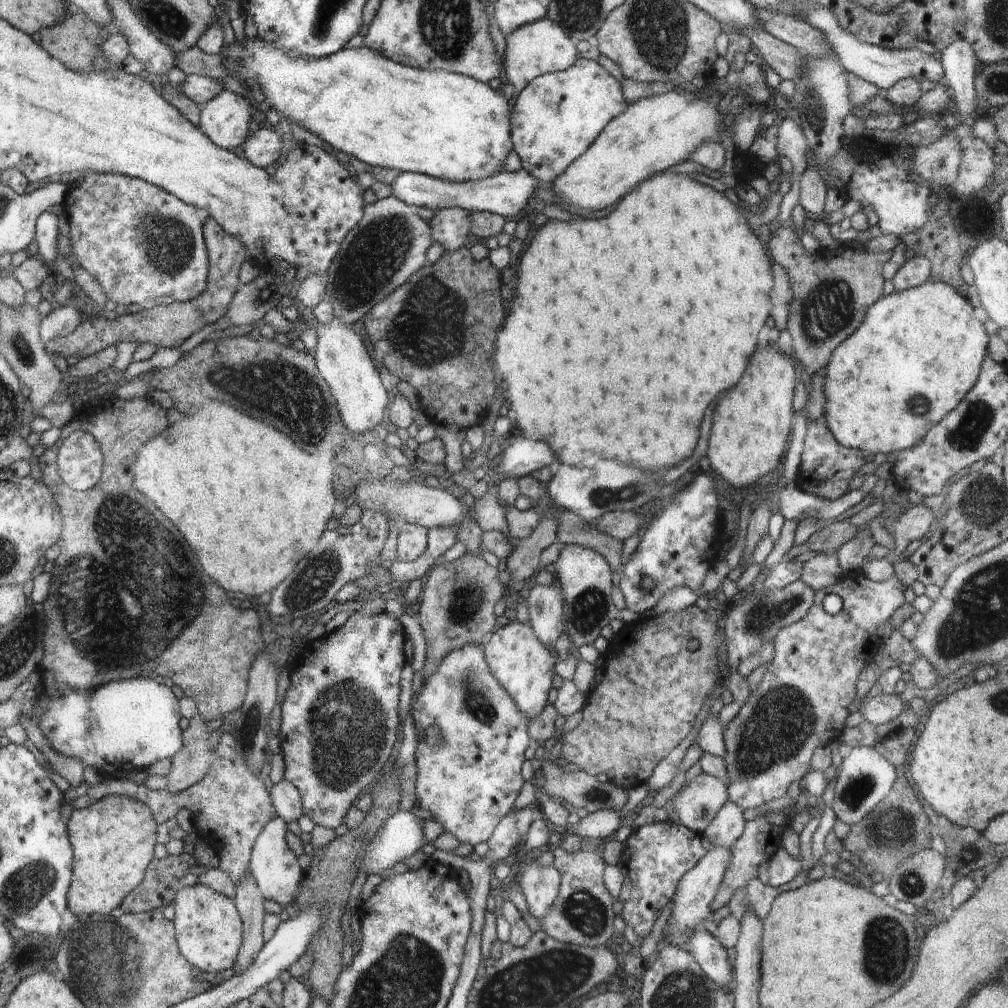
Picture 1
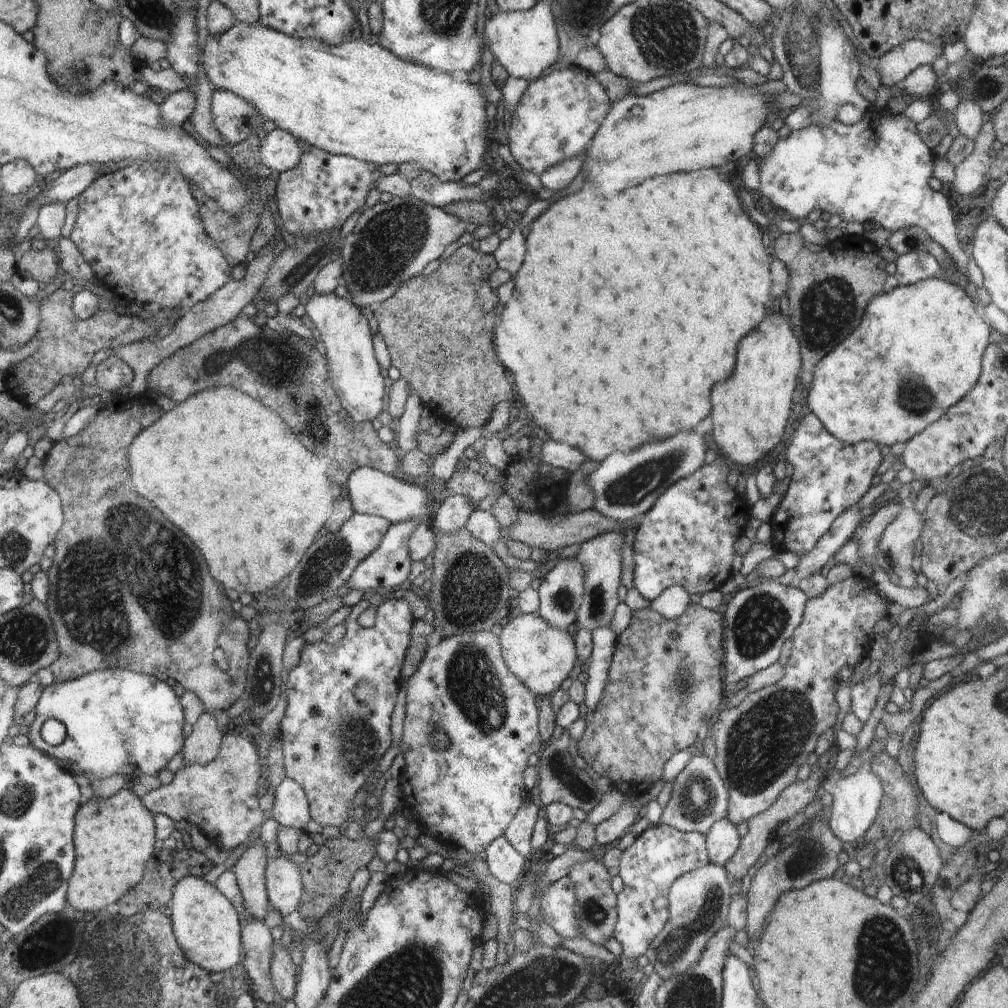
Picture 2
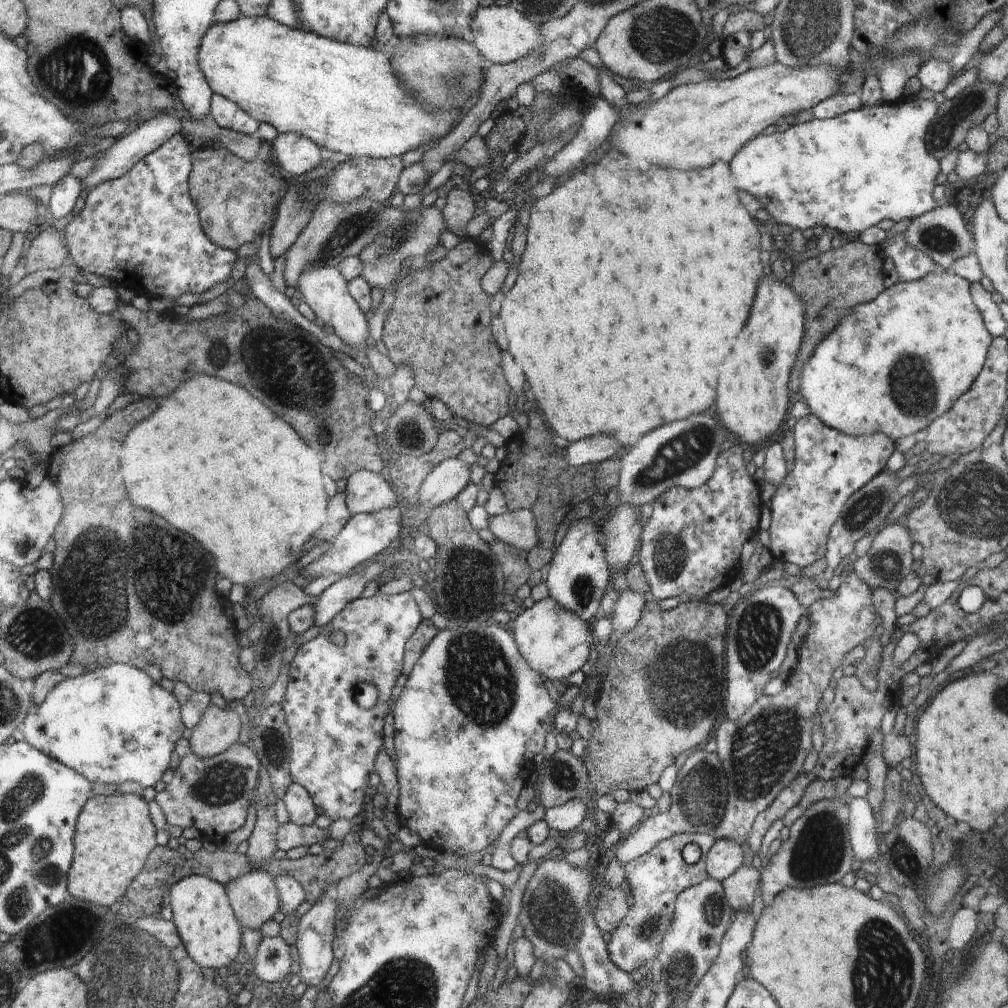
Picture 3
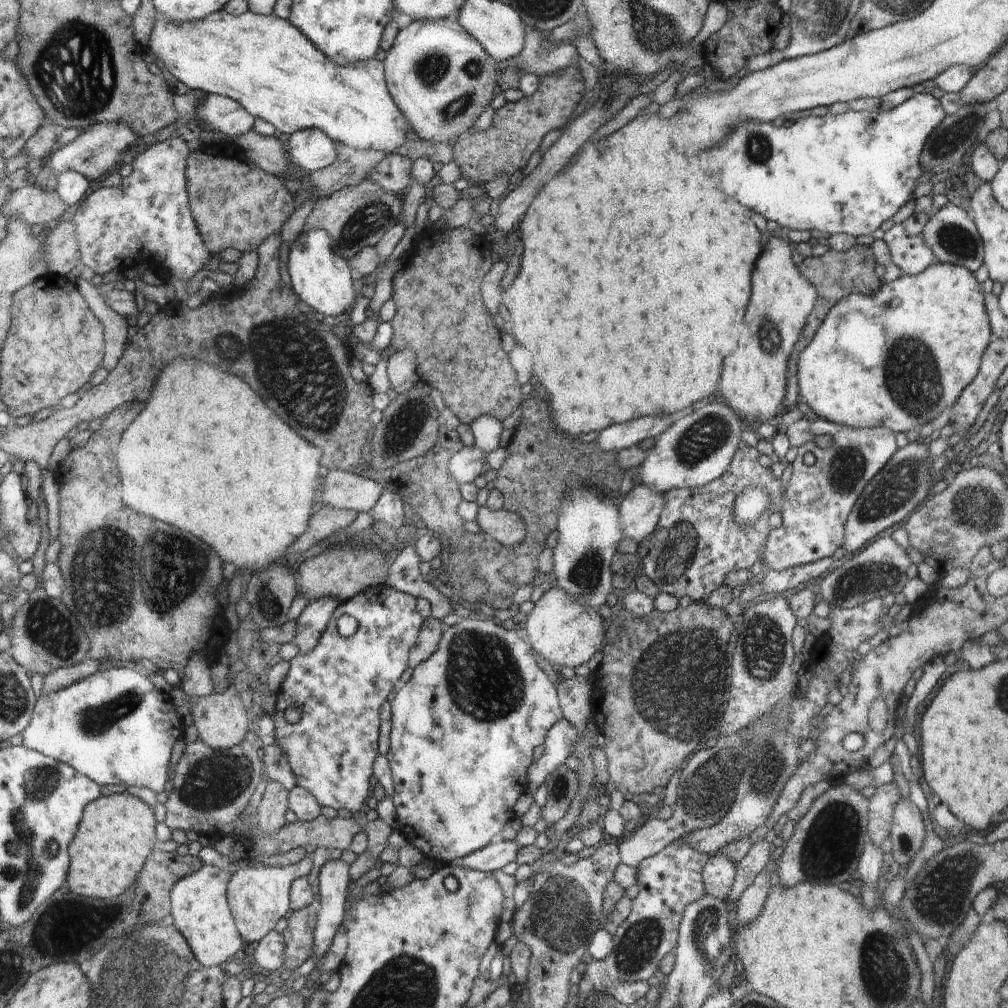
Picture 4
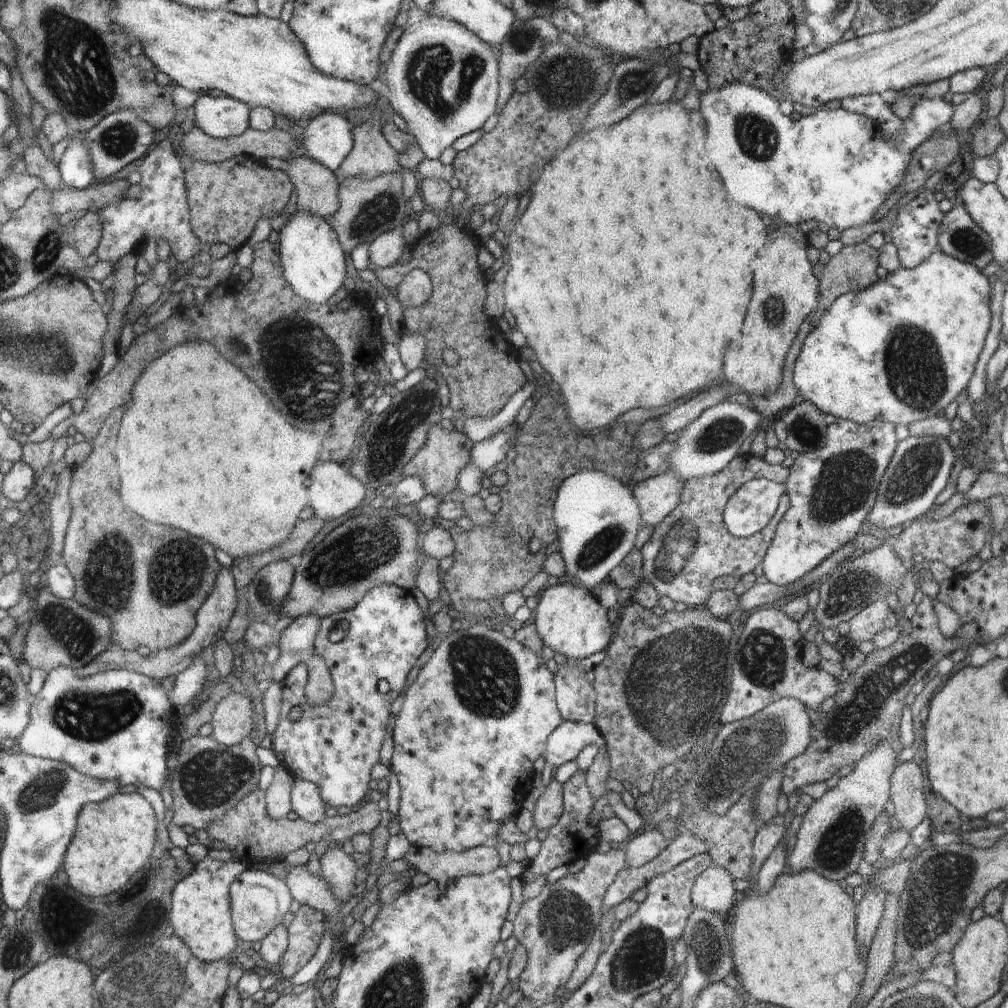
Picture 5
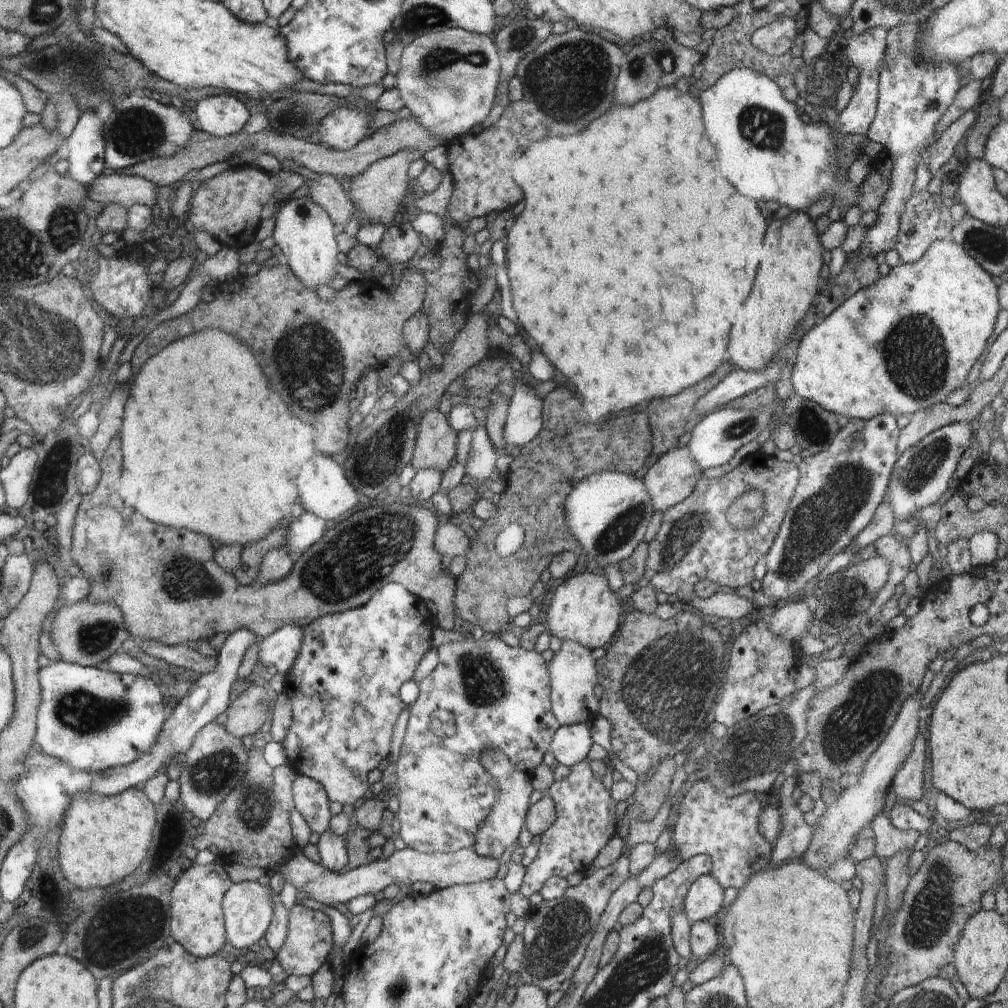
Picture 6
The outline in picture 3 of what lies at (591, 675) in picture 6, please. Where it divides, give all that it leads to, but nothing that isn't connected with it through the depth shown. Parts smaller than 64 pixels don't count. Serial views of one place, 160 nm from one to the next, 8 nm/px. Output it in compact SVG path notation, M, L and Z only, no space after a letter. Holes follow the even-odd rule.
M573 798L562 806L547 809L544 819L549 828L559 830L563 834L574 828L578 830L580 823L590 811L589 807L582 799Z

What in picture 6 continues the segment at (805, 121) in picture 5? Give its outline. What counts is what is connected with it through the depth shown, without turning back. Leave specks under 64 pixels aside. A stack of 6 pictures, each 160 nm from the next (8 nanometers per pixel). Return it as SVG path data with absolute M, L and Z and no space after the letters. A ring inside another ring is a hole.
M882 27L871 28L857 35L850 40L843 41L846 48L846 56L852 65L859 69L858 86L855 88L853 95L842 113L839 113L836 126L837 131L841 134L860 135L862 139L866 137L871 122L874 120L877 111L877 92L879 90L879 69L885 58L887 49L887 30ZM735 68L725 72L714 86L699 96L704 106L704 116L708 116L708 132L712 132L712 140L716 140L716 148L720 148L720 160L724 160L724 176L728 176L728 180L732 180L744 196L778 202L792 210L806 210L812 202L833 195L833 204L840 205L844 218L844 206L851 203L851 197L857 196L858 191L852 190L849 180L845 185L839 181L838 163L833 160L833 157L836 158L833 131L827 122L803 123L796 113L796 104L785 97L785 90L777 81L754 69Z

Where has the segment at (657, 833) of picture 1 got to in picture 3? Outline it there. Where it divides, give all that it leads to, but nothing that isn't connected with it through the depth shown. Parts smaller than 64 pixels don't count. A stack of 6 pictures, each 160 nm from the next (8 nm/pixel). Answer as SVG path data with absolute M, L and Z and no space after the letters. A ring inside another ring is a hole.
M676 833L669 839L660 841L650 852L627 862L623 867L625 877L631 886L630 906L626 918L611 934L607 943L610 960L622 970L634 972L647 960L661 951L665 936L674 924L675 904L678 896L690 887L703 883L708 876L706 855L715 844L715 837L709 833ZM689 842L701 848L700 860L689 865L682 857L682 849Z

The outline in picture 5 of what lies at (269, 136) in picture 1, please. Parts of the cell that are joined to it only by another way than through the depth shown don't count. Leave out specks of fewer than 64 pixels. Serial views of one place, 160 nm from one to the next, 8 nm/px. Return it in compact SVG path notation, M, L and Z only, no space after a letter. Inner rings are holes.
M324 112L304 125L304 154L329 168L341 182L346 176L339 174L344 158L353 150L352 126L347 117Z

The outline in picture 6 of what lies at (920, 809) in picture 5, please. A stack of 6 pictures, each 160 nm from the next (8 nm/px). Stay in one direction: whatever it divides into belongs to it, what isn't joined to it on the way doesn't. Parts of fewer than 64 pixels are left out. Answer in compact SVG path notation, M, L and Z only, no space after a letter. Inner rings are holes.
M920 733L917 734L916 744L913 744L912 754L907 756L902 768L895 774L891 787L897 794L898 801L918 800L923 794L923 774L926 768L926 742Z

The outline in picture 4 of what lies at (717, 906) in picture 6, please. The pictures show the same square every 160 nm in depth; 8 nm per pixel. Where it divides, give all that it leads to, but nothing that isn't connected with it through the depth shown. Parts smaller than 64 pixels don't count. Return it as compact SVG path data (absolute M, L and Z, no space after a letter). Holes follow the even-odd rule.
M717 853L711 856L703 869L703 882L707 894L727 900L734 882L736 862L726 854Z

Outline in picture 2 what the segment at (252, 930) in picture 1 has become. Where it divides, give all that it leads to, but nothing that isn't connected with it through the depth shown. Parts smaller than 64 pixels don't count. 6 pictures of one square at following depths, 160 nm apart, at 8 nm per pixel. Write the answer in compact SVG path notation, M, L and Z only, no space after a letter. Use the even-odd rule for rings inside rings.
M257 841L252 843L232 868L237 883L241 888L247 911L255 918L263 920L270 910L265 870L267 854L265 844Z

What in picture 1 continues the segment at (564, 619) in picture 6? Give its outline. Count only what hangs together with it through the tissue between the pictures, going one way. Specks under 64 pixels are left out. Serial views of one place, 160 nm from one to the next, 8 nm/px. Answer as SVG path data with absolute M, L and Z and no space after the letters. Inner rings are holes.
M507 621L498 631L488 636L484 650L493 675L517 702L520 710L527 717L540 714L552 688L552 670L556 660L554 654L537 637L533 626L529 622Z

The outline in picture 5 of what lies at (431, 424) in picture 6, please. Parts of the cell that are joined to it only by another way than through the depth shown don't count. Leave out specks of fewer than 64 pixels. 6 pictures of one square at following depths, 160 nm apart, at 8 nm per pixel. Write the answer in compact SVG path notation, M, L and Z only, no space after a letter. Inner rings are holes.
M448 419L439 420L430 431L427 432L427 442L415 458L404 467L405 476L419 476L424 483L425 490L430 494L438 495L443 500L450 498L450 492L457 486L459 472L471 460L471 448L473 442L462 431L458 431Z

